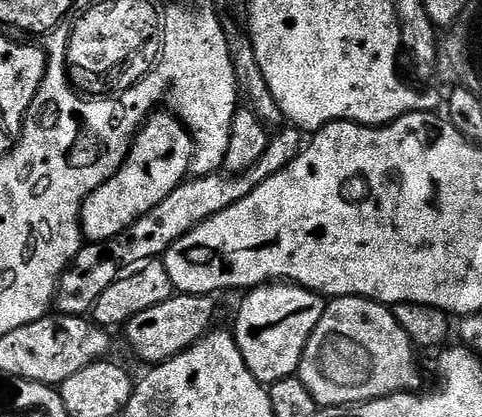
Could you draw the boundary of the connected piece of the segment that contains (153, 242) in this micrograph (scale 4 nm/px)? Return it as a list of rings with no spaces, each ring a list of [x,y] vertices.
[[[291,125],[285,126],[283,129],[277,130],[269,138],[266,151],[258,157],[258,161],[254,165],[250,165],[250,169],[246,169],[241,175],[217,173],[215,175],[189,178],[181,183],[179,187],[176,187],[174,193],[170,193],[170,197],[166,197],[166,201],[158,201],[158,205],[154,205],[154,209],[150,209],[150,213],[146,213],[138,221],[134,221],[134,225],[130,225],[120,235],[101,243],[85,242],[76,254],[76,258],[73,259],[71,267],[60,276],[60,284],[56,286],[55,310],[61,315],[87,316],[91,312],[92,306],[98,301],[98,297],[102,297],[102,292],[110,289],[110,285],[114,285],[116,278],[125,269],[135,267],[137,263],[143,263],[146,259],[163,257],[172,248],[174,241],[178,241],[182,236],[190,233],[197,225],[204,223],[210,217],[230,209],[230,205],[242,201],[242,197],[250,197],[250,193],[254,189],[258,189],[258,185],[262,185],[262,181],[274,177],[274,173],[283,171],[288,166],[288,163],[294,161],[297,155],[300,154],[302,150],[302,139],[300,143],[300,138],[302,138],[302,135],[297,128]]]

